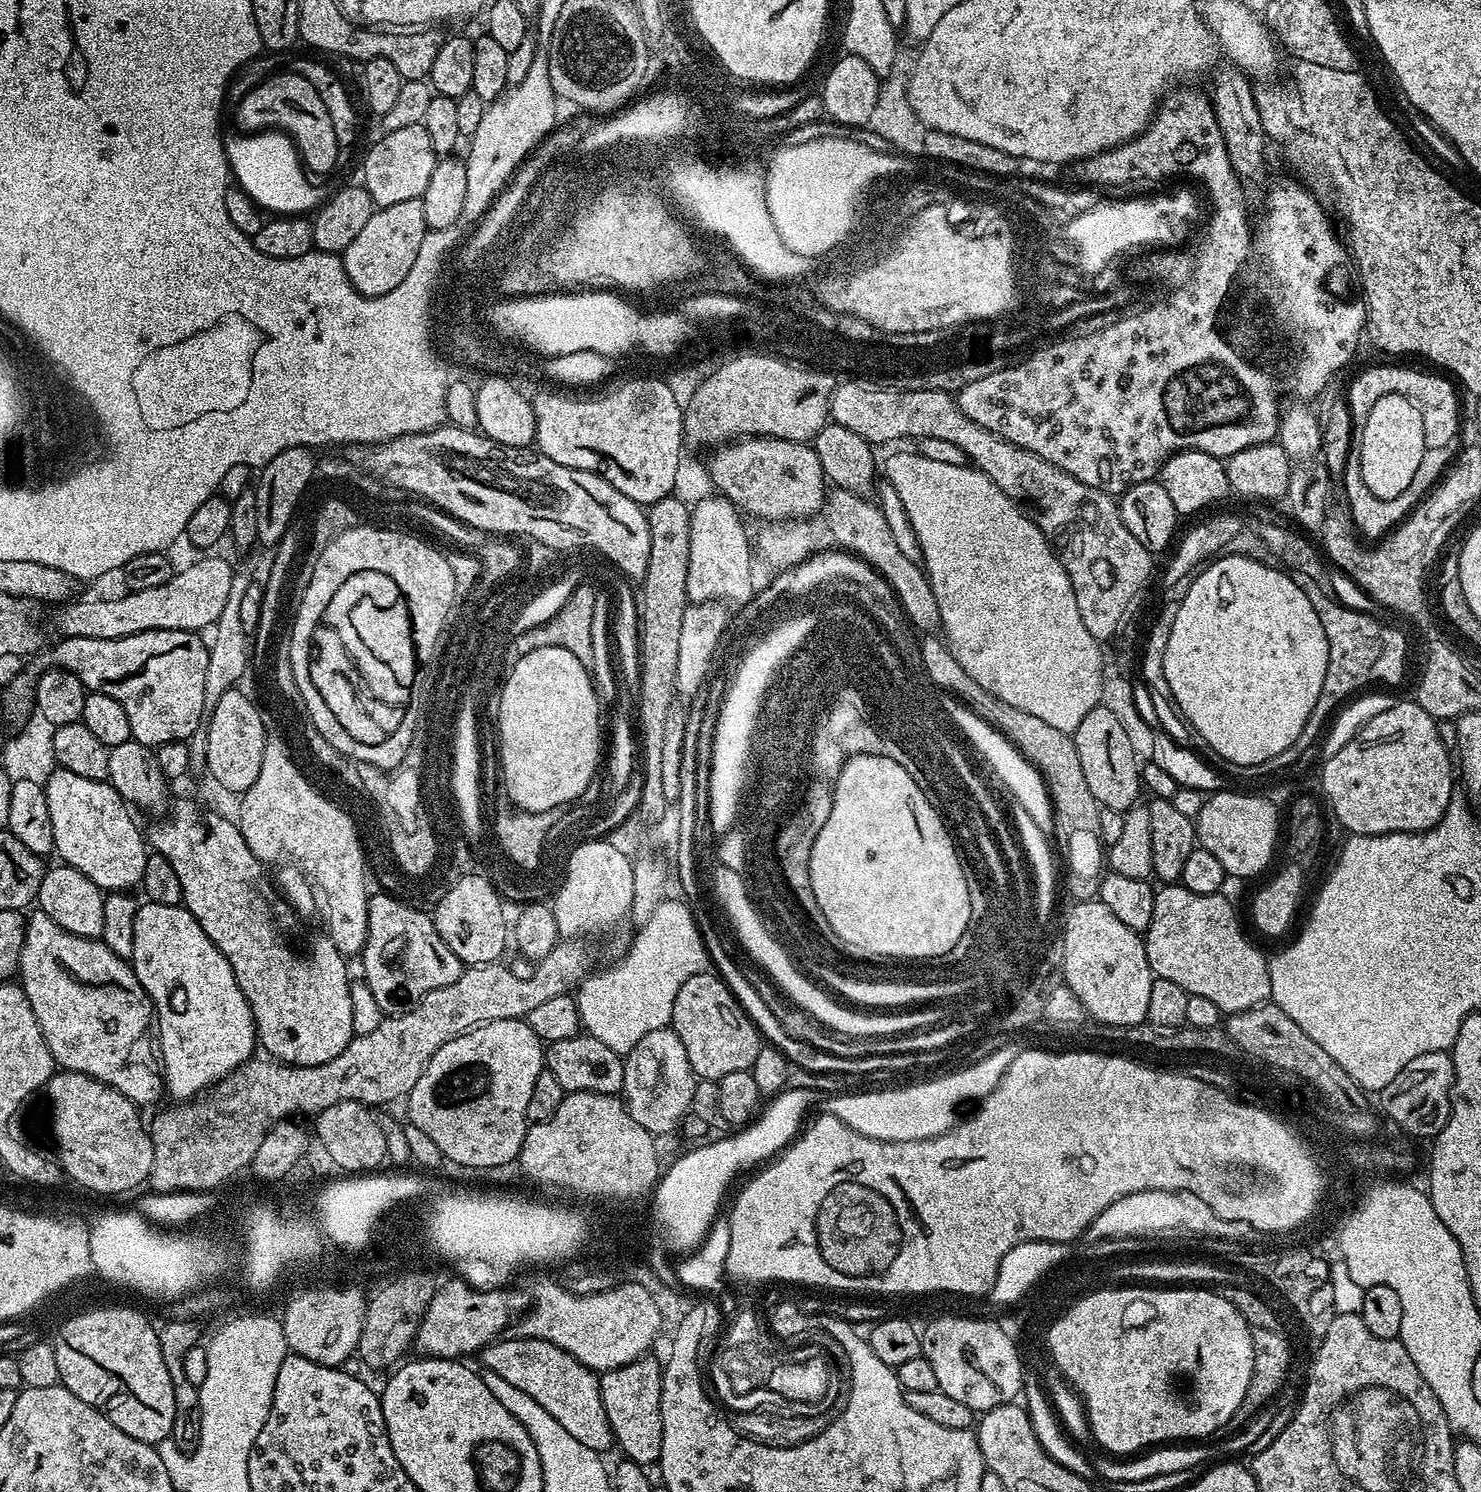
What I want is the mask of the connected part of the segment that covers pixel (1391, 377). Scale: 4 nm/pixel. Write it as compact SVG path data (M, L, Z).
M1392 362L1396 364L1376 364L1373 368L1368 368L1365 372L1360 372L1346 387L1346 395L1348 400L1348 409L1352 415L1352 424L1363 424L1366 426L1366 418L1368 412L1374 406L1374 402L1378 402L1378 398L1382 398L1386 394L1398 394L1404 396L1407 400L1413 400L1420 407L1420 413L1424 419L1424 439L1428 442L1442 444L1444 442L1453 441L1458 438L1460 433L1460 400L1456 397L1457 385L1453 383L1447 375L1432 372L1419 372L1416 368L1403 368L1400 362Z

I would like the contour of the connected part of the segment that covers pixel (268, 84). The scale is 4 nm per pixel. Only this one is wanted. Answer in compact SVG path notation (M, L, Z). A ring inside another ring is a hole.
M291 70L280 72L261 84L256 84L240 100L236 108L236 124L241 133L262 133L275 130L284 133L295 144L296 151L309 173L328 172L342 155L338 138L334 138L334 126L318 90L306 82L298 73Z

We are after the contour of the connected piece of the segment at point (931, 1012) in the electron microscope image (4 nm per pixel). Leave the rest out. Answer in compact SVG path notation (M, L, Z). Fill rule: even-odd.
M712 870L712 890L720 904L743 952L779 989L780 994L791 1004L807 1014L814 1022L821 1024L831 1033L842 1037L874 1038L880 1036L905 1035L910 1032L934 1028L942 1024L946 1012L940 1006L928 1006L917 1010L901 1012L865 1012L839 1002L820 984L812 982L798 966L792 962L789 949L768 930L746 888L745 875L730 870Z

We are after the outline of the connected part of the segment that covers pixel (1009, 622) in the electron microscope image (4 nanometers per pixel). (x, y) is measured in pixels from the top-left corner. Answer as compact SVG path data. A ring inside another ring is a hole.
M965 466L963 470L952 470L950 474L952 474L948 476L950 484L946 484L950 500L926 500L926 496L916 494L916 488L912 490L902 488L902 504L917 532L918 542L921 543L924 555L922 567L927 573L929 584L937 598L938 610L941 611L940 628L943 639L951 648L952 653L956 655L956 660L962 666L962 670L976 677L979 685L987 692L1002 698L1002 702L1010 702L1010 706L1018 706L1018 710L1026 710L1026 714L1035 714L1037 718L1044 719L1048 725L1071 734L1075 732L1078 722L1082 722L1082 718L1086 718L1086 714L1090 714L1090 710L1101 703L1106 669L1106 662L1100 657L1101 645L1092 637L1090 630L1086 630L1086 622L1082 622L1082 614L1078 614L1078 598L1074 598L1074 586L1070 586L1070 578L1062 562L1056 557L1052 543L1042 534L1035 519L1029 513L1027 516L1024 513L1027 511L1017 501L1010 499L998 486L994 486L992 479L975 466Z

